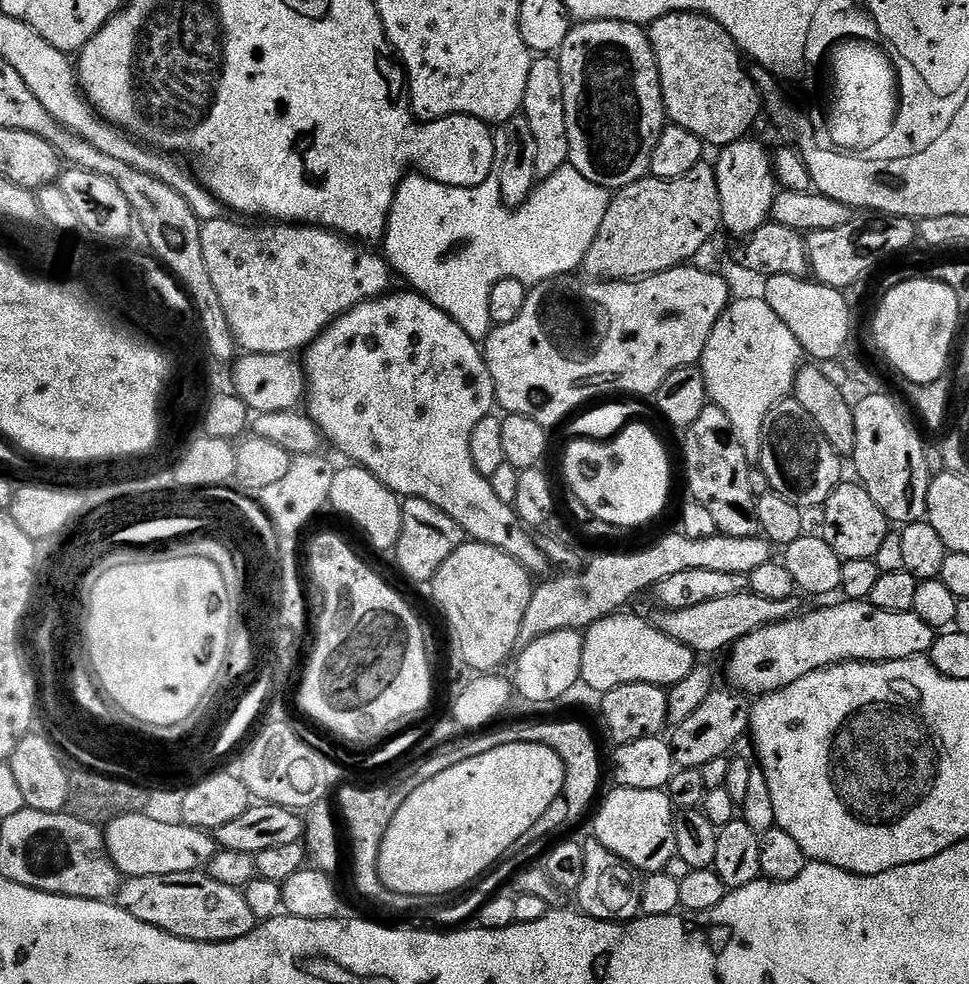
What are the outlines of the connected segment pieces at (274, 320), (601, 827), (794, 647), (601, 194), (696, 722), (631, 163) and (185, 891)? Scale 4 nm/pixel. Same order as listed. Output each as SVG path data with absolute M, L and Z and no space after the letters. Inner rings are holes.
M219 218L205 219L201 230L202 246L204 247L205 260L208 263L209 270L213 278L219 284L219 289L223 293L224 305L228 310L231 319L231 325L235 329L237 339L245 344L248 352L265 352L266 354L296 354L301 350L307 349L312 341L320 337L343 312L349 312L354 306L358 306L363 300L372 300L376 296L385 295L389 291L393 269L389 261L383 255L379 256L376 252L371 252L371 247L333 230L331 227L313 226L308 222L248 222L252 224L243 224L243 219L232 218L236 220L218 220Z
M616 786L613 789L608 797L603 797L604 805L596 816L599 843L637 870L645 868L645 873L651 874L667 869L678 856L676 812L669 793L658 788Z
M844 598L841 604L828 604L825 608L806 612L790 620L767 624L733 644L730 649L732 658L728 662L728 676L733 681L729 681L745 693L767 694L790 686L819 668L828 668L832 664L849 660L908 660L911 656L924 656L931 653L932 644L938 635L937 629L926 623L915 610L899 612L879 608L868 598Z
M564 164L557 172L552 172L548 177L546 176L537 183L535 190L530 193L524 203L512 207L506 203L504 196L500 193L499 183L495 179L490 179L485 184L467 188L465 184L444 184L443 181L429 178L424 174L409 175L404 183L401 184L399 191L396 192L396 202L392 207L391 215L388 216L386 241L388 240L389 253L387 252L387 255L394 261L395 271L399 275L401 272L402 275L409 276L417 284L413 285L421 293L435 298L465 326L472 326L475 320L480 320L483 316L485 319L489 315L488 303L494 294L494 288L498 286L498 282L502 282L506 278L518 276L525 282L539 282L541 280L549 280L555 276L567 276L575 273L583 265L588 248L594 246L594 240L598 238L602 230L602 224L608 213L608 207L612 204L612 196L606 189L599 188L586 173L579 172L572 164Z
M732 686L727 687L713 687L706 702L702 702L702 706L698 706L698 710L694 710L694 714L686 718L686 722L675 725L676 733L670 736L670 743L672 751L676 754L677 765L684 768L703 769L704 764L713 758L728 756L733 751L731 748L743 736L745 739L750 728L753 701L743 691Z
M627 20L573 23L558 53L571 135L580 136L584 124L588 127L592 156L616 186L643 180L652 171L658 138L656 129L661 124L658 117L644 116L644 112L659 109L664 103L656 62L649 58L652 55L649 33L641 25ZM647 56L648 60L644 60ZM651 128L656 129L653 131Z
M208 870L178 872L165 876L129 876L121 883L118 900L140 920L155 924L157 928L165 928L176 936L185 936L188 940L237 940L250 934L258 926L258 918L243 891L219 880Z

